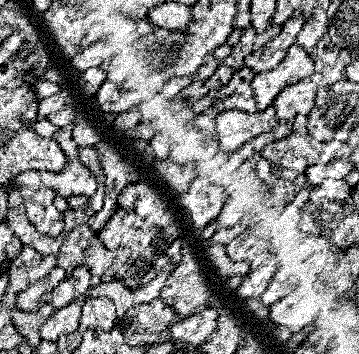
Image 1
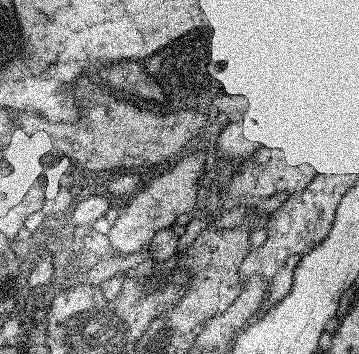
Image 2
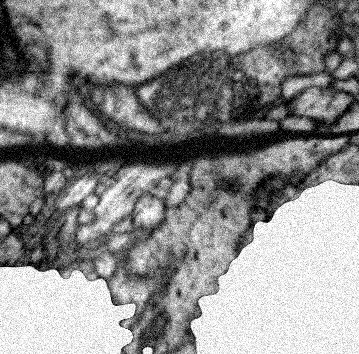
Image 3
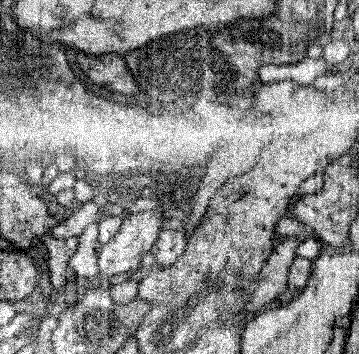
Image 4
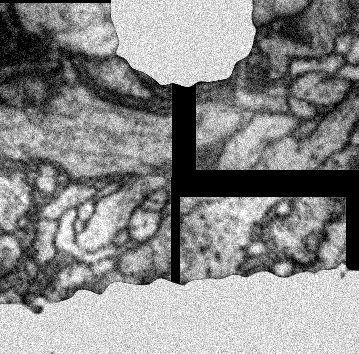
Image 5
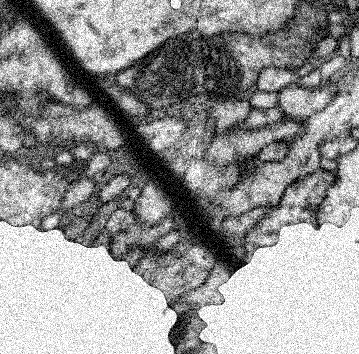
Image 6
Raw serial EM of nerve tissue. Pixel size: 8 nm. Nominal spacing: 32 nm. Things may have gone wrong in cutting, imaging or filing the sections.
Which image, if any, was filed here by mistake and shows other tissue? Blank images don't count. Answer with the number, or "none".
1

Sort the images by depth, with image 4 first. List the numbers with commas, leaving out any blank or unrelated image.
4, 5, 3, 2, 6

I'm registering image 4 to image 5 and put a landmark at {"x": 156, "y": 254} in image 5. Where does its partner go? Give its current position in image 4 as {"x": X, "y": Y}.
{"x": 180, "y": 275}

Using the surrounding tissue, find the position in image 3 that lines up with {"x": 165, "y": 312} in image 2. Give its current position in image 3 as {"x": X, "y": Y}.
{"x": 159, "y": 297}

